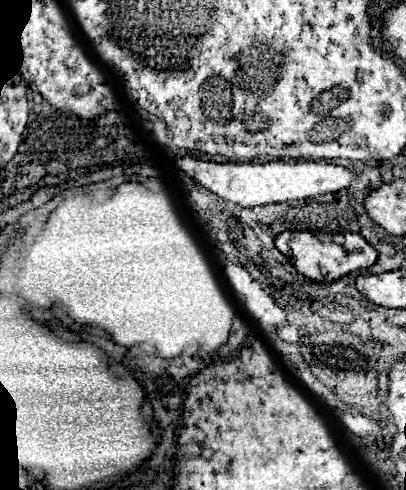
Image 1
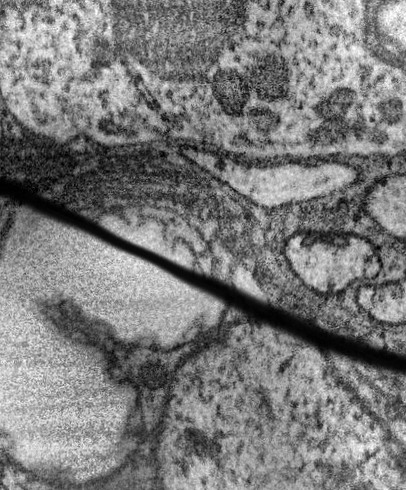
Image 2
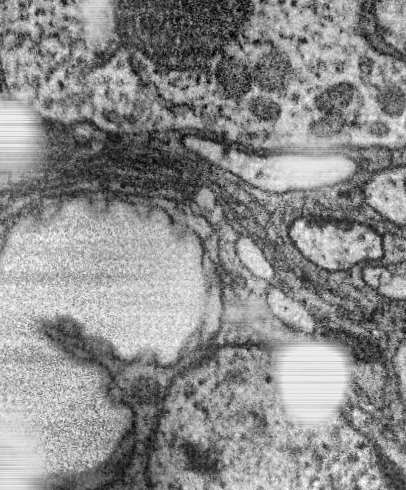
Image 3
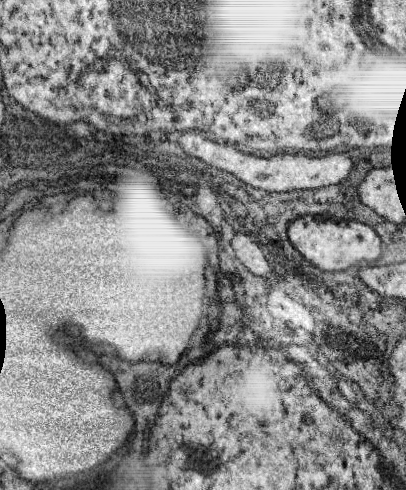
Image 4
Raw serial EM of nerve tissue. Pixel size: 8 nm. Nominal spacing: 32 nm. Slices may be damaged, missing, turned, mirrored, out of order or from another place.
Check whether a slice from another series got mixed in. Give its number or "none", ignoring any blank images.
none

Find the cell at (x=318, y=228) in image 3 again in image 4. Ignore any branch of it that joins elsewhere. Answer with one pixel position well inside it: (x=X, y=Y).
(x=331, y=245)

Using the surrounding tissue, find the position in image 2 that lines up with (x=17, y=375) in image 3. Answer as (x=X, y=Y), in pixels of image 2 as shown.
(x=21, y=363)

